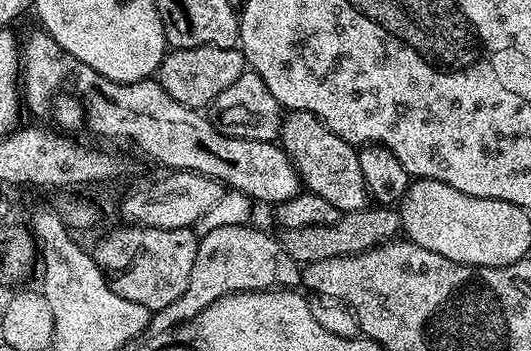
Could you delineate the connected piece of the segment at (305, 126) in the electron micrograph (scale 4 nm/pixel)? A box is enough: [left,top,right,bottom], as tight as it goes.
[278,109,370,214]

